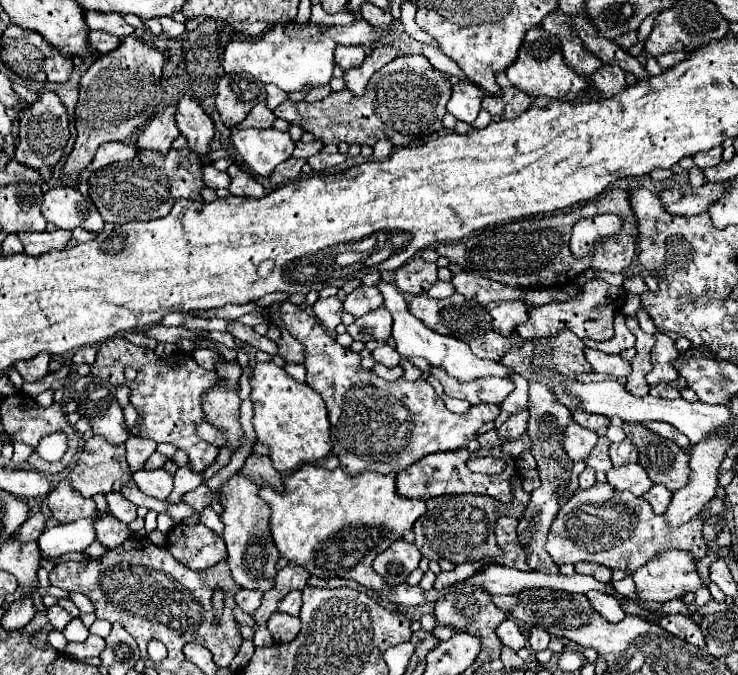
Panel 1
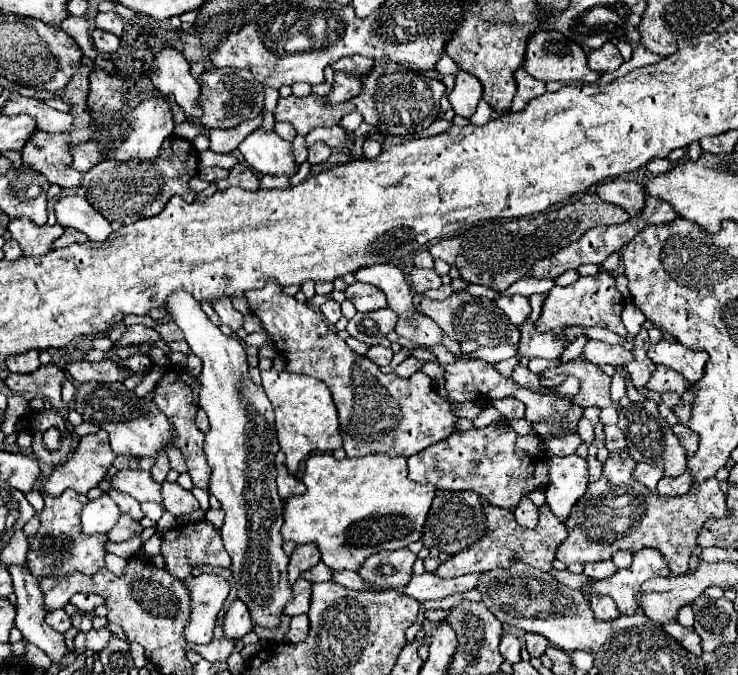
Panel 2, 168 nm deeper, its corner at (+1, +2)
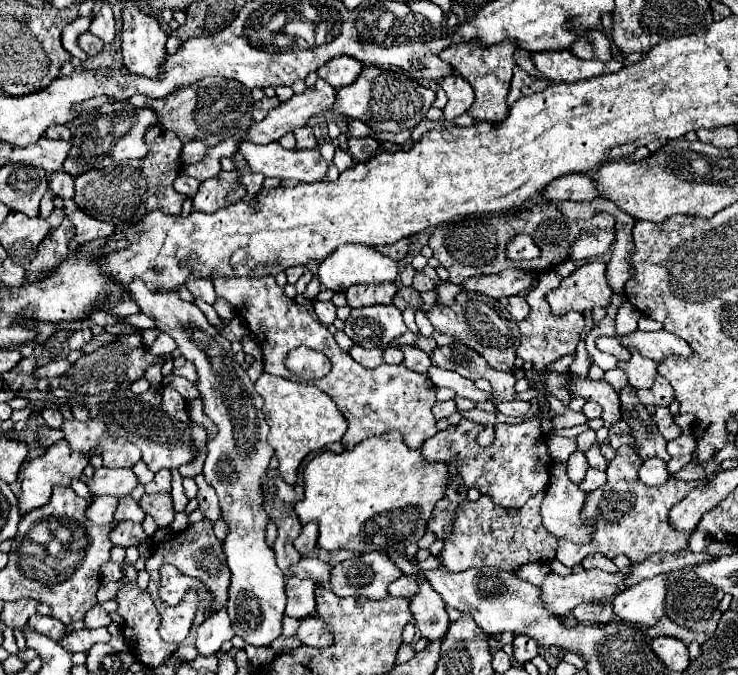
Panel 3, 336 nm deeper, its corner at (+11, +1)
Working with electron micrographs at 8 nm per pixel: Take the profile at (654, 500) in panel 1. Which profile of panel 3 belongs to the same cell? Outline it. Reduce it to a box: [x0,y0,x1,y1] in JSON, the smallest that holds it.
[674,461,706,483]

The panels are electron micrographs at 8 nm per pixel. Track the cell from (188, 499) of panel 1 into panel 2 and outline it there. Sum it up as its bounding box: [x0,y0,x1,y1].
[162,482,198,518]

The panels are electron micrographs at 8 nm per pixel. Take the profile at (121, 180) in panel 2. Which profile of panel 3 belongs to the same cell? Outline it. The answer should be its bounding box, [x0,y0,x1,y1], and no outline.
[74,123,186,227]

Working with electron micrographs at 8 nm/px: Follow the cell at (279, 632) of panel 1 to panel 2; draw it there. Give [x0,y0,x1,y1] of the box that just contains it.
[284,614,308,644]

